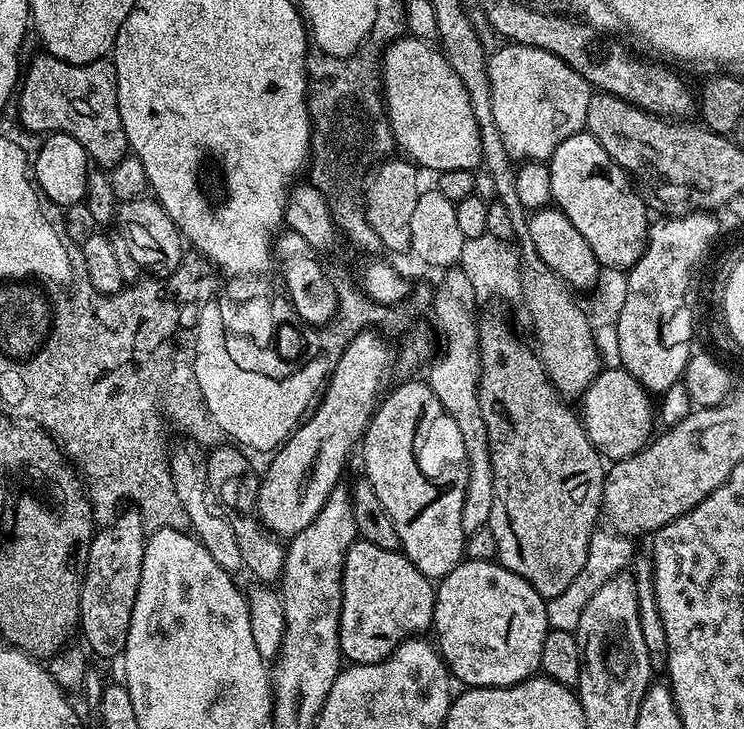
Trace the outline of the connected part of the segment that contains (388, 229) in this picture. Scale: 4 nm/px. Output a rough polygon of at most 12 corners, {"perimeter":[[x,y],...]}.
{"perimeter":[[407,158],[367,173],[365,216],[383,251],[407,253],[422,191]]}

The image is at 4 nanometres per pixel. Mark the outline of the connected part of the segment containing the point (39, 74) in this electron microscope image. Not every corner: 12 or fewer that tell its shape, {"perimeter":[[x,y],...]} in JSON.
{"perimeter":[[47,54],[18,84],[20,127],[70,134],[93,165],[130,152],[115,68]]}

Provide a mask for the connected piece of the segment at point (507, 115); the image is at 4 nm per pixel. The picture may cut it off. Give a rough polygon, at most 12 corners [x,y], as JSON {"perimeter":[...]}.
{"perimeter":[[557,55],[488,56],[494,123],[513,162],[585,131],[594,90]]}

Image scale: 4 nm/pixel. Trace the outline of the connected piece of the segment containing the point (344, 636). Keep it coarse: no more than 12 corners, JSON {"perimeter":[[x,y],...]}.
{"perimeter":[[357,539],[340,650],[382,662],[433,627],[436,590],[399,550]]}

